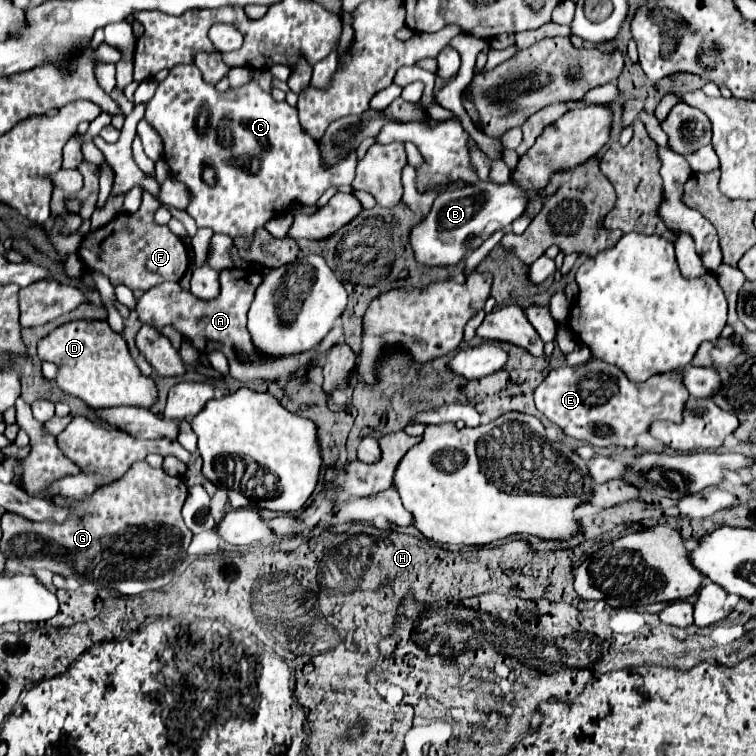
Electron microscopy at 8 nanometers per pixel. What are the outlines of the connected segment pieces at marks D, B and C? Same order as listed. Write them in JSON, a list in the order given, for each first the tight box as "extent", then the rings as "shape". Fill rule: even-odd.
[{"extent":[38,320,158,408],"shape":[[[72,320],[58,326],[54,332],[40,338],[38,356],[40,360],[56,362],[60,366],[56,384],[92,408],[110,408],[122,404],[152,408],[158,400],[156,382],[138,370],[124,338],[114,332],[106,320]]]},{"extent":[410,172,568,266],"shape":[[[554,172],[554,176],[550,176],[550,184],[538,190],[522,188],[512,182],[504,182],[504,184],[478,182],[462,190],[444,192],[442,196],[436,198],[432,212],[418,226],[414,226],[410,234],[410,244],[416,252],[416,260],[428,266],[458,264],[464,256],[472,254],[470,250],[476,250],[496,230],[502,230],[510,226],[516,218],[520,218],[532,200],[546,200],[554,196],[564,184],[566,174],[568,172]]]},{"extent":[144,64,356,236],"shape":[[[194,64],[174,66],[164,82],[158,84],[154,98],[148,102],[144,120],[160,134],[164,142],[164,160],[170,166],[170,174],[186,184],[190,190],[190,202],[186,212],[196,220],[198,228],[212,228],[214,232],[236,236],[254,236],[258,228],[264,228],[270,218],[288,212],[292,206],[312,206],[318,198],[336,182],[336,186],[350,184],[354,180],[356,154],[350,154],[336,164],[336,174],[322,166],[318,142],[314,142],[298,122],[298,110],[288,102],[276,102],[264,92],[258,82],[250,82],[242,88],[216,92],[212,84],[202,80],[202,72]]]}]

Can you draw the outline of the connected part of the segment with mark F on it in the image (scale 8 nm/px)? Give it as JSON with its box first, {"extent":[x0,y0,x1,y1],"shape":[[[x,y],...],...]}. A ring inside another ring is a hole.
{"extent":[78,190,190,290],"shape":[[[142,190],[142,204],[136,212],[120,212],[106,226],[90,232],[78,250],[80,260],[92,272],[100,272],[114,286],[122,284],[130,290],[150,290],[162,282],[178,282],[190,266],[188,248],[182,244],[182,238],[170,232],[168,226],[158,226],[154,222],[154,212],[160,208],[158,200]]]}

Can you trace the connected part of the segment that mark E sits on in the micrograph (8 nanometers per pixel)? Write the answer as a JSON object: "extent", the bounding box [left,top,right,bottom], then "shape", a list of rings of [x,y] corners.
{"extent":[534,358,688,448],"shape":[[[590,358],[586,364],[576,368],[556,368],[550,370],[550,374],[544,378],[544,382],[534,390],[534,402],[536,408],[554,424],[558,424],[566,436],[572,436],[576,440],[584,440],[596,448],[608,448],[608,446],[622,446],[622,448],[634,448],[636,438],[642,432],[650,430],[650,424],[656,420],[672,420],[682,422],[682,414],[686,408],[688,392],[682,386],[682,372],[672,370],[666,374],[652,376],[650,380],[636,384],[632,382],[620,368],[614,368],[614,364],[606,364],[598,358]]]}

